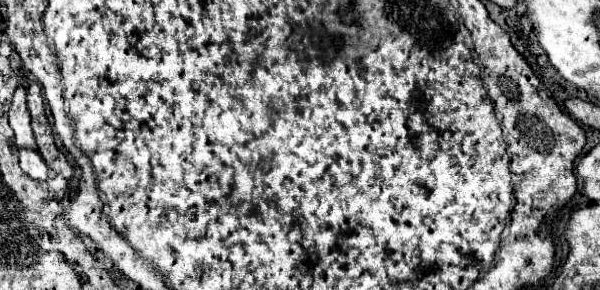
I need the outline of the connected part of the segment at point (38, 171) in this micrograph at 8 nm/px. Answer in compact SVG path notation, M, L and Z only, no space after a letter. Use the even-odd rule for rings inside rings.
M20 150L20 168L36 180L50 180L56 176L36 150Z

